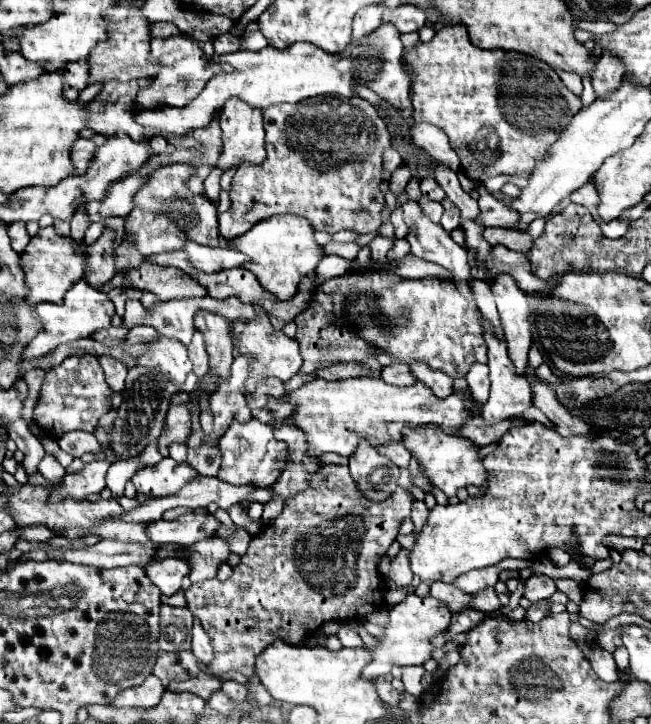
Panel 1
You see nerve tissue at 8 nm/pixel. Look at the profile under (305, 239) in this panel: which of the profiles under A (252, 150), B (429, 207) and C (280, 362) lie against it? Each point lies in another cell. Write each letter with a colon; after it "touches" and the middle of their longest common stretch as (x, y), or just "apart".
A: apart
B: apart
C: apart

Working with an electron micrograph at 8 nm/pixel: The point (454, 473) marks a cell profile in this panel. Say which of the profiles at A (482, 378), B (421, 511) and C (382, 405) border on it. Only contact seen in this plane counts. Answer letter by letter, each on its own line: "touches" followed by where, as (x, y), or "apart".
A: apart
B: apart
C: touches (424, 425)

